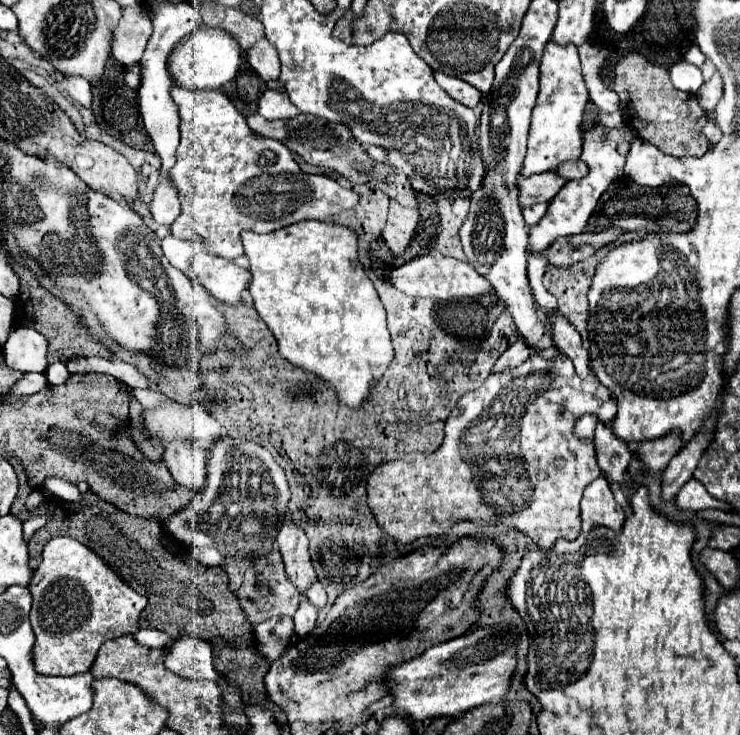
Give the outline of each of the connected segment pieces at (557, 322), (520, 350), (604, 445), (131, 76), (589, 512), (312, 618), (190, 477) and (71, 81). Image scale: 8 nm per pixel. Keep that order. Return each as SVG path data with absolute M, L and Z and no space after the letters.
M551 316L549 318L549 334L553 338L555 348L559 348L563 354L567 354L573 364L575 370L581 378L587 378L587 368L589 368L589 354L581 348L581 336L579 332L569 324L569 320L565 316Z
M519 336L503 354L501 354L501 358L497 360L497 364L495 364L495 368L493 368L493 372L499 372L499 368L507 368L507 366L519 366L519 364L523 364L529 356L531 356L531 346Z
M599 424L595 428L595 450L597 450L597 462L601 470L607 474L607 478L613 482L623 482L625 468L633 458L629 446L623 440L619 440L609 426Z
M133 64L127 68L127 74L125 74L125 84L133 90L139 90L141 86L141 64Z
M599 476L585 488L581 502L581 520L585 530L589 530L595 524L603 524L617 532L623 526L625 512L615 502L613 492L609 490L609 482L603 480L603 476Z
M303 598L301 604L299 604L299 610L293 616L293 620L295 620L295 632L297 632L297 636L303 638L303 636L307 636L315 628L317 608L307 598Z
M183 438L173 440L163 452L163 462L179 484L193 488L195 492L203 490L203 484L207 480L205 450L201 450L197 444Z
M67 78L67 94L83 106L91 106L91 84L85 78Z

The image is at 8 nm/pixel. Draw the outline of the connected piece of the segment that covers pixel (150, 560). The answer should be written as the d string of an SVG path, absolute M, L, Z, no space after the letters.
M9 458L9 462L13 464L19 478L19 494L13 502L11 512L23 520L51 512L51 520L43 528L39 528L29 542L29 566L33 570L41 564L45 542L53 536L71 536L79 540L81 544L95 550L127 586L143 586L147 608L139 618L141 628L163 630L175 640L183 636L199 636L203 640L209 640L215 652L215 666L227 676L229 682L239 688L243 700L263 706L273 704L263 684L263 678L269 670L269 660L255 652L253 626L247 622L247 616L241 610L235 592L229 588L229 576L223 568L187 560L173 548L173 544L169 550L163 540L163 528L157 520L143 520L125 514L113 504L97 498L97 494L93 494L91 490L83 494L81 502L47 500L39 506L39 510L27 510L25 500L31 494L29 478L17 458Z

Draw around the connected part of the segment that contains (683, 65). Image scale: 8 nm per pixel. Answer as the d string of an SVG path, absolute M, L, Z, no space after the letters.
M679 60L671 66L671 80L675 84L677 90L681 92L691 92L691 94L697 94L697 90L701 88L703 84L703 74L697 66L693 66L691 62L685 62L685 60Z

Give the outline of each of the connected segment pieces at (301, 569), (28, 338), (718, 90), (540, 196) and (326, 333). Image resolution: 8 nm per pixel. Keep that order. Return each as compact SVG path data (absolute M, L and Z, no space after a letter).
M287 520L281 526L281 532L277 536L277 544L287 568L289 580L301 588L301 592L307 590L307 584L317 578L311 556L309 556L309 538L305 536L305 530L297 526L295 522Z
M11 326L9 338L3 344L5 362L19 372L45 372L47 370L47 340L35 330L25 326Z
M715 72L713 78L703 84L703 90L699 90L697 100L699 100L699 106L701 106L707 114L711 114L721 96L723 96L723 80L721 80L719 72Z
M547 172L547 174L539 174L539 176L519 176L519 204L523 206L531 206L535 202L549 202L553 200L553 196L567 184L569 180L555 174L555 172Z
M305 220L269 234L243 232L241 240L249 260L249 290L255 310L277 338L281 356L291 364L325 378L331 388L337 390L343 404L359 408L369 396L371 386L375 386L389 368L393 360L393 346L385 324L385 308L373 282L365 274L363 264L359 262L357 232L333 222Z

